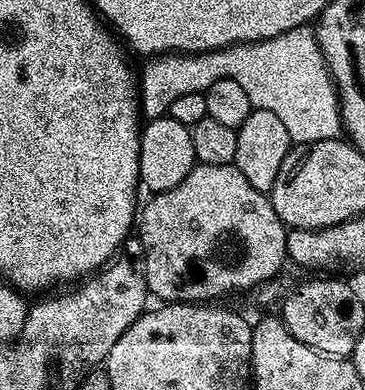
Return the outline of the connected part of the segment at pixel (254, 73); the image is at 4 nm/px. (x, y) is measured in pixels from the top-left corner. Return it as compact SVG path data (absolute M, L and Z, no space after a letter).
M311 26L295 27L273 39L257 43L234 43L215 51L160 53L151 60L139 80L140 102L145 120L159 119L178 97L195 91L206 92L214 81L238 81L246 89L253 108L269 111L286 125L293 144L311 145L337 138L342 131L336 84L328 71L324 54L316 44Z

